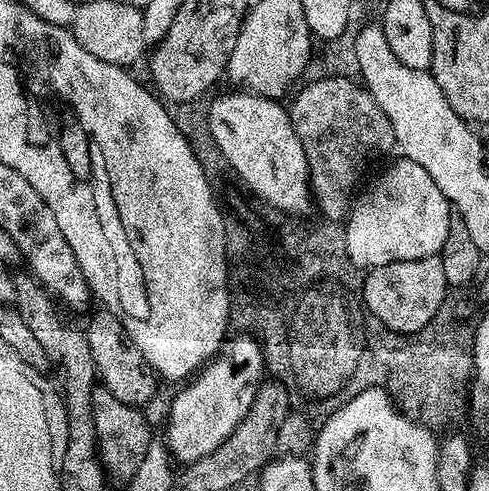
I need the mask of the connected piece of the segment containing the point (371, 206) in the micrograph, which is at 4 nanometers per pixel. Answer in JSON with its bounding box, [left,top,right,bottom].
[342,156,454,268]

